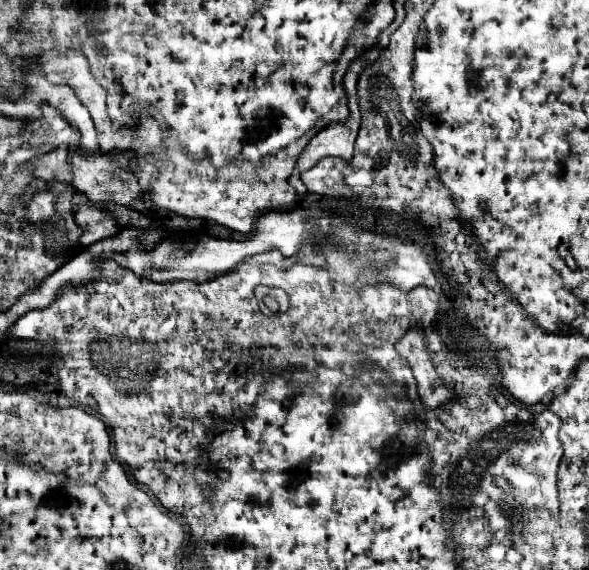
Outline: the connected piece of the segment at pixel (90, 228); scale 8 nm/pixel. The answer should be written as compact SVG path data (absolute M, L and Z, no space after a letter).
M87 202L87 206L81 204L75 212L75 222L83 228L83 233L79 238L82 246L88 247L92 243L108 237L106 222L109 220L111 220L111 216L103 208L97 208L91 202Z

